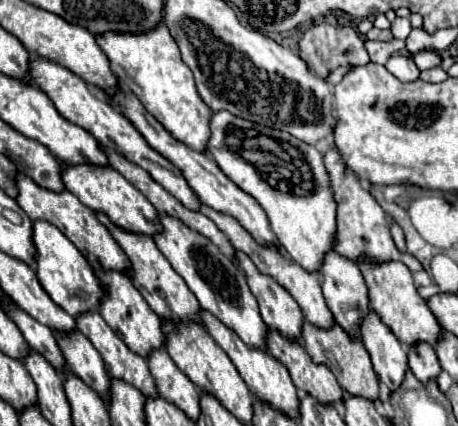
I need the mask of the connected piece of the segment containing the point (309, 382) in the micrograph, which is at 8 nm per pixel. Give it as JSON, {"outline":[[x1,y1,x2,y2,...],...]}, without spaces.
{"outline":[[270,331,268,351,288,369,292,383,300,391,312,395,324,407,342,405,344,391,336,377,326,369,326,365,314,365,302,345,294,345,294,341,286,341,280,333]]}

